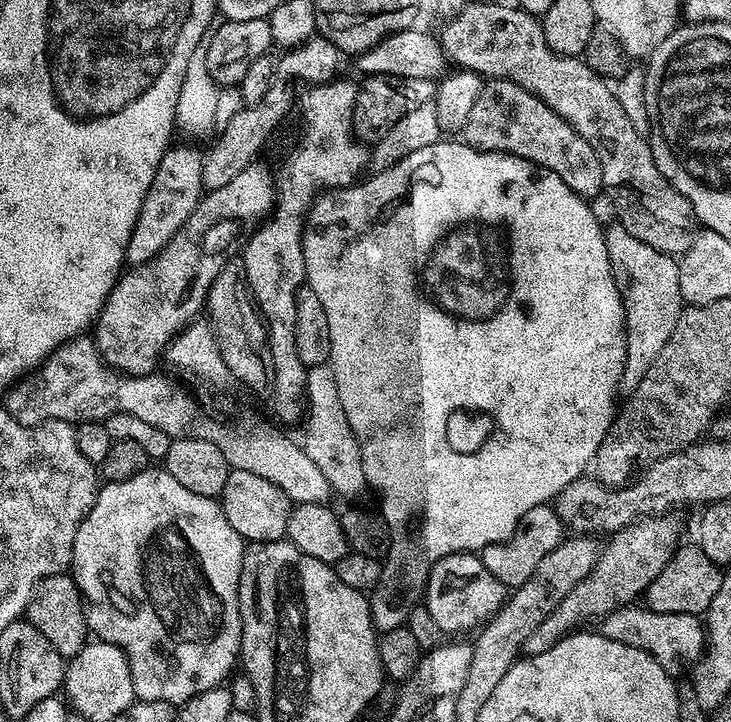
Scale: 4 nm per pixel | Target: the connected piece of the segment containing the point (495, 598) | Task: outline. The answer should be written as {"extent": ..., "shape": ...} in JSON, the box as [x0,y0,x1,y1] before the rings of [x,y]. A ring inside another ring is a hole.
{"extent":[423,552,506,633],"shape":[[[455,552],[442,558],[428,572],[428,586],[423,599],[430,618],[445,633],[460,632],[463,628],[479,629],[496,611],[504,605],[506,589],[490,570],[480,561],[479,555],[471,552]]]}

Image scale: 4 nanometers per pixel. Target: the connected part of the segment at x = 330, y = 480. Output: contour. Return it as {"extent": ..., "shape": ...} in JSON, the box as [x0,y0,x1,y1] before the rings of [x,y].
{"extent":[305,364,366,496],"shape":[[[320,364],[311,368],[306,374],[306,404],[310,411],[306,416],[308,434],[305,436],[307,456],[322,470],[322,478],[326,478],[329,489],[340,496],[360,496],[366,492],[364,467],[360,444],[352,433],[348,419],[344,417],[342,406],[338,402],[338,386],[334,382],[334,374],[328,364]]]}

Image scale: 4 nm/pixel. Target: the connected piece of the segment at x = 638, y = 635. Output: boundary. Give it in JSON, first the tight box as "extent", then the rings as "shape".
{"extent":[606,606,706,674],"shape":[[[647,606],[619,608],[606,617],[607,635],[621,640],[626,646],[648,652],[666,671],[673,674],[683,664],[695,665],[704,655],[706,647],[706,628],[700,616],[690,614],[662,614]]]}

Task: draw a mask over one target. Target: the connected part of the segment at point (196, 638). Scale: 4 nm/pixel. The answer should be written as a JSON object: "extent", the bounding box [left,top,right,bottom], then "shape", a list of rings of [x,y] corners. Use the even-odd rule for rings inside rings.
{"extent":[70,470,246,706],"shape":[[[145,470],[128,480],[113,480],[105,483],[97,491],[94,506],[80,524],[78,534],[74,538],[70,575],[80,588],[89,633],[97,640],[104,640],[105,643],[119,648],[128,660],[128,670],[136,700],[157,706],[173,706],[172,704],[184,706],[213,689],[219,689],[224,684],[223,680],[227,681],[233,675],[232,667],[235,664],[237,667],[241,659],[240,640],[244,637],[244,628],[240,624],[240,581],[246,567],[246,560],[244,561],[246,542],[240,537],[238,530],[230,526],[224,513],[224,506],[219,499],[194,494],[186,490],[186,486],[180,485],[168,471],[160,472]]]}

